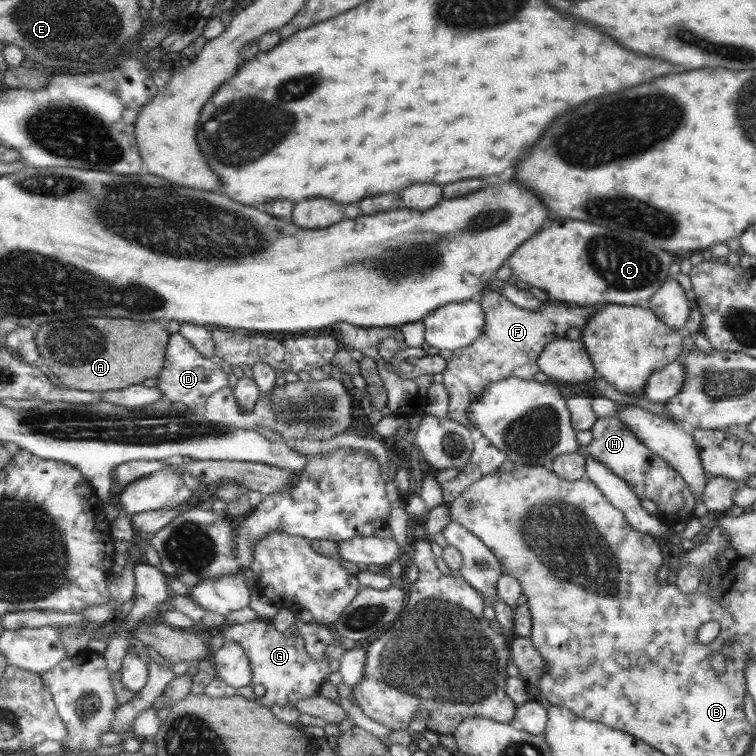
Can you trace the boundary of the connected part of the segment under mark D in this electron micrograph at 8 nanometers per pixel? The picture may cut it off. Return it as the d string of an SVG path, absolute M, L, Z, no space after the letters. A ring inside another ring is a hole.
M173 329L170 344L166 353L166 366L157 378L155 387L159 387L165 399L180 402L195 412L203 413L207 401L213 394L225 387L234 387L235 380L220 372L213 360L209 360L197 350L185 336Z

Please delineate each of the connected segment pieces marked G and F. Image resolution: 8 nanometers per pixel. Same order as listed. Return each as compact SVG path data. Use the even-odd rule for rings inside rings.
M258 618L242 624L225 625L220 629L214 629L215 633L223 635L225 640L235 639L245 647L245 653L251 659L253 667L253 680L249 686L235 688L225 681L215 678L205 687L207 696L223 698L235 695L243 695L252 701L257 701L263 706L297 706L297 701L320 694L321 686L331 676L331 658L325 656L320 660L313 660L305 648L305 640L300 635L284 635L271 622ZM261 684L266 689L264 695L255 694L255 686Z
M486 290L486 293L481 298L477 298L476 301L480 302L486 310L488 321L486 330L483 332L482 338L479 338L479 341L476 341L473 345L452 352L453 356L448 361L448 368L442 373L442 383L449 394L449 407L447 411L449 416L454 421L467 426L473 433L479 434L478 427L472 422L471 417L469 417L469 408L475 404L473 400L477 398L477 402L479 402L479 398L485 394L487 386L493 384L493 382L501 382L511 377L531 380L535 374L540 372L538 358L541 357L543 350L546 350L546 346L565 339L567 330L571 327L579 330L587 327L590 319L597 314L598 308L593 308L593 305L547 301L547 304L541 310L525 310L525 308L510 302L503 294L488 290Z

